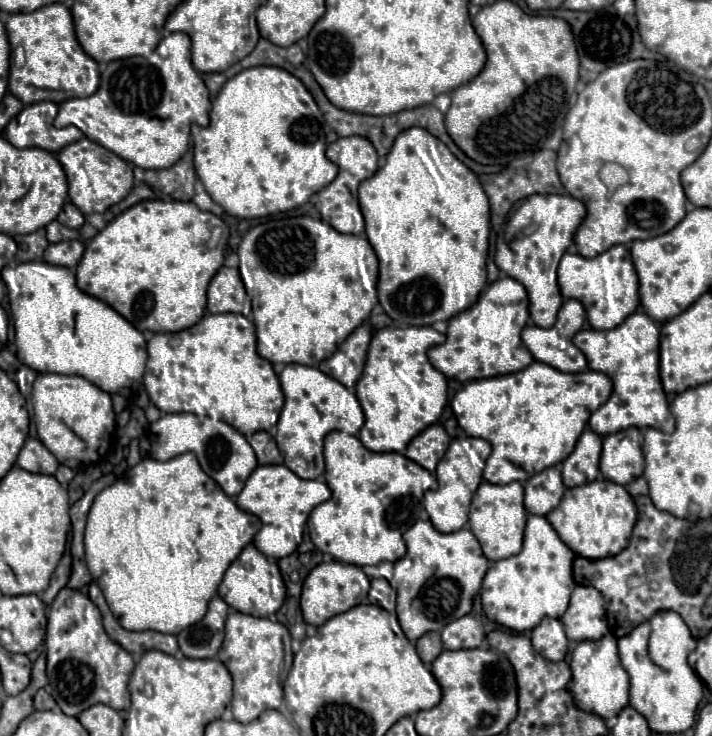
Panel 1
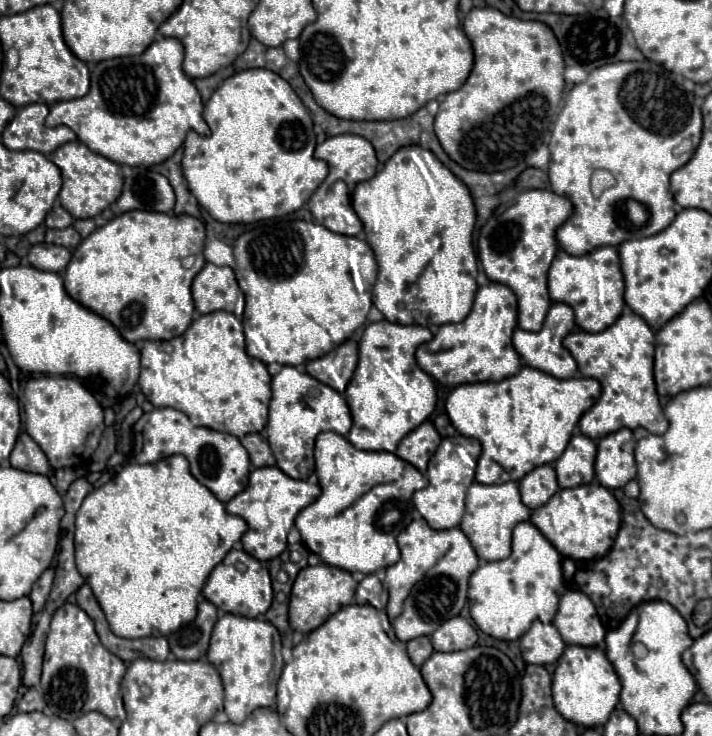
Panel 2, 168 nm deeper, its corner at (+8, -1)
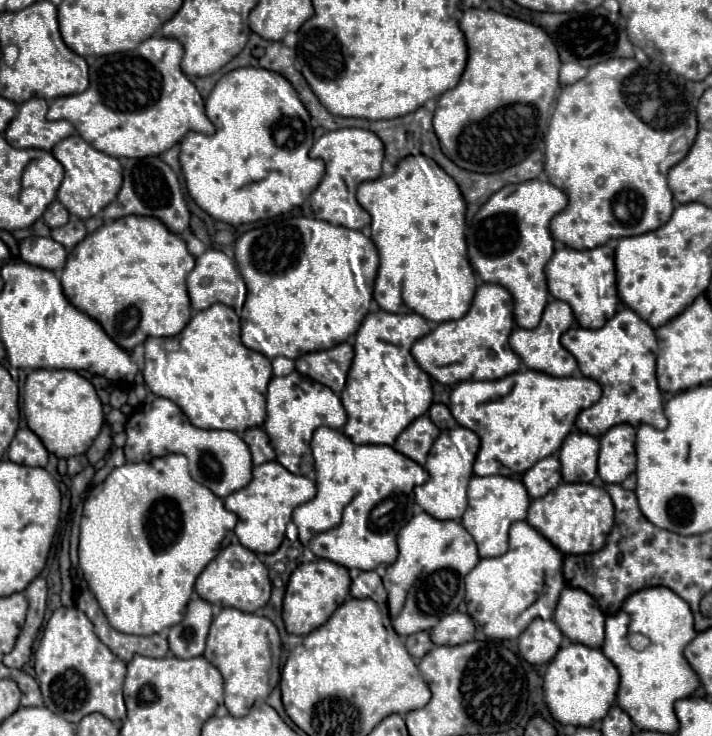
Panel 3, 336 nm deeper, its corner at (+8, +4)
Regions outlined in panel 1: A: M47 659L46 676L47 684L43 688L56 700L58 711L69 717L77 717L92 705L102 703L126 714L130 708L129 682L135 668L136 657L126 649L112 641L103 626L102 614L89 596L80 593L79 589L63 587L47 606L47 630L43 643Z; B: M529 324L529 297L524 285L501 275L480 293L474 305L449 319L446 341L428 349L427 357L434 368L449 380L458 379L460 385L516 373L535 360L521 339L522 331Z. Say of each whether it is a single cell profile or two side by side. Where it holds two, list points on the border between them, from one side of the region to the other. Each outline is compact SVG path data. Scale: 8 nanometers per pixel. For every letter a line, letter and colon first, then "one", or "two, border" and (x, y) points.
A: one
B: one

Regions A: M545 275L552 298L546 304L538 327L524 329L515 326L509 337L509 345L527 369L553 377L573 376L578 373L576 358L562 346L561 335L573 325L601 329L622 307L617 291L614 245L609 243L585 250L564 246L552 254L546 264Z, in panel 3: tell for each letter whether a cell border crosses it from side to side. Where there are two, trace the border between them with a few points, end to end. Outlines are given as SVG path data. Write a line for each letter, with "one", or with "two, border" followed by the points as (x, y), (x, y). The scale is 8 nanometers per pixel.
A: two, border (552, 298), (563, 300), (569, 306), (576, 324)

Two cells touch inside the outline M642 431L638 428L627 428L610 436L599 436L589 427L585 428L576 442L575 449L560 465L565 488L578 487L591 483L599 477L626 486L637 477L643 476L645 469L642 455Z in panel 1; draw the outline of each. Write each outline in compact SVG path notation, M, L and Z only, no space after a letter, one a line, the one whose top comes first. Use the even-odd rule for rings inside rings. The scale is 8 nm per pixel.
M589 427L585 428L576 442L574 451L560 465L565 488L591 483L600 477L602 442L603 436L597 435Z
M627 428L603 436L600 477L626 486L643 476L645 461L641 443L642 431L638 428Z

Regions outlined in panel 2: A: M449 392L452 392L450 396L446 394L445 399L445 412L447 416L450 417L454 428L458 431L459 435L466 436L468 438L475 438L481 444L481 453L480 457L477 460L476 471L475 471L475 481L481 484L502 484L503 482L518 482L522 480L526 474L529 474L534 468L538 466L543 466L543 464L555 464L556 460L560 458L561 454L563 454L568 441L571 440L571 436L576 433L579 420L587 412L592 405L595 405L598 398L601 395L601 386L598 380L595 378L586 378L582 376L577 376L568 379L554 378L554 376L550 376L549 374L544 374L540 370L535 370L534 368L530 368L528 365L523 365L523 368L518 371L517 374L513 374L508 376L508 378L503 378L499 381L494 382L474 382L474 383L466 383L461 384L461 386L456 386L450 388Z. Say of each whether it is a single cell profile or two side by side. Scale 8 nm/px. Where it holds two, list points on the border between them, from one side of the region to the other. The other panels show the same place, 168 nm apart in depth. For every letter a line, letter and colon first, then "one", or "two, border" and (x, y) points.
A: one

